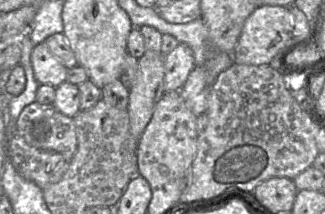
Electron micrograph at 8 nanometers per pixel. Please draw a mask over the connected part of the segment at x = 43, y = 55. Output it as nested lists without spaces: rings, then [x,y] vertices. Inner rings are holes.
[[[44,42],[34,46],[31,63],[39,84],[58,87],[67,81],[68,68],[53,55]]]

